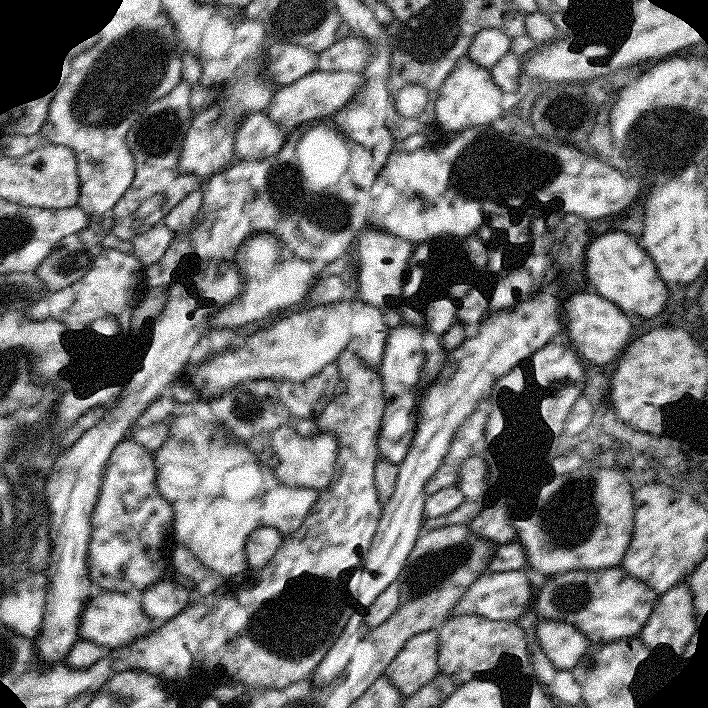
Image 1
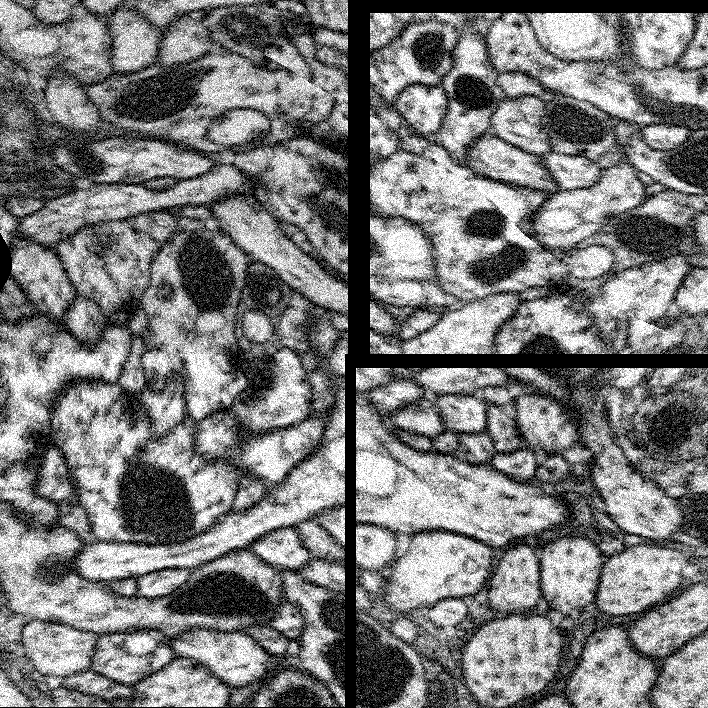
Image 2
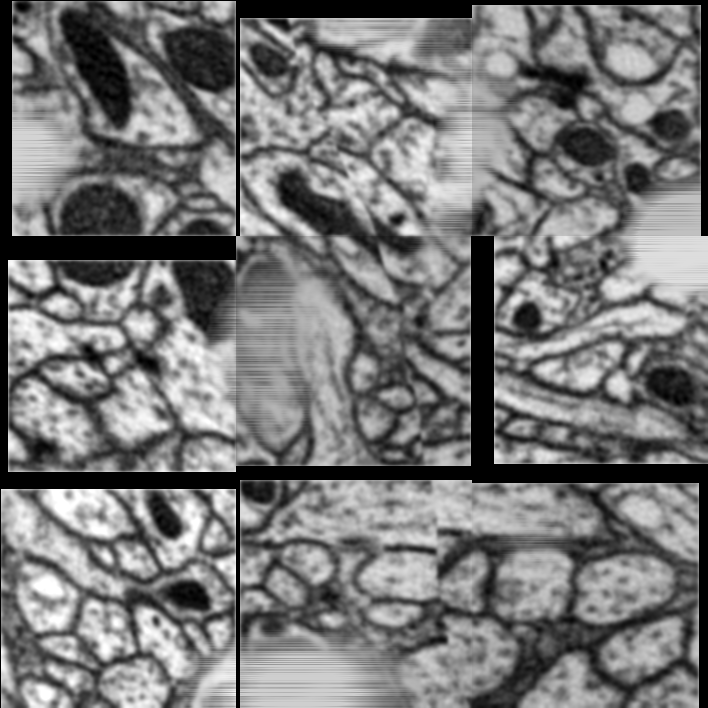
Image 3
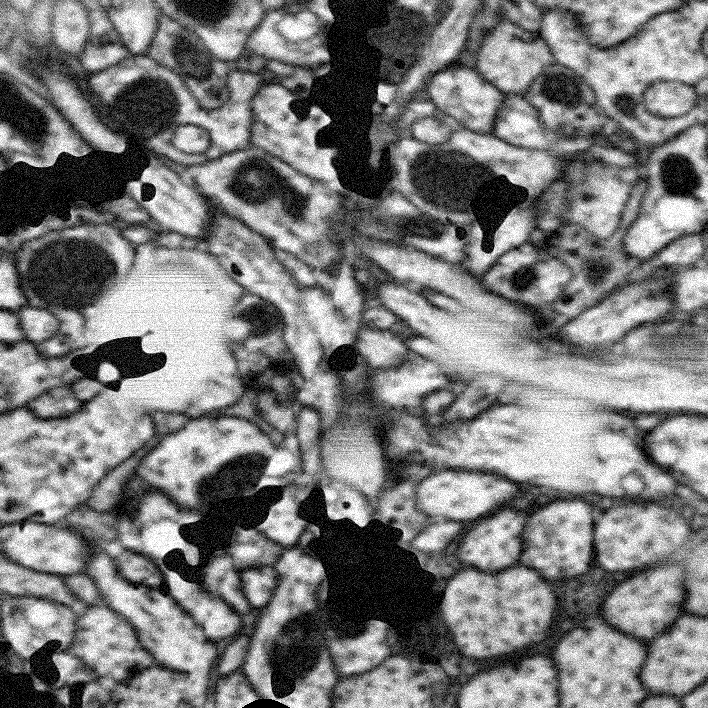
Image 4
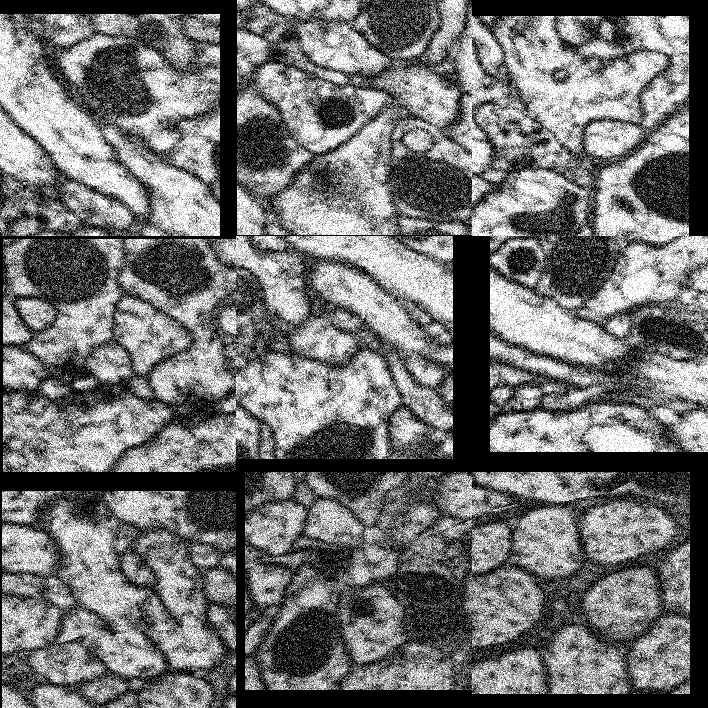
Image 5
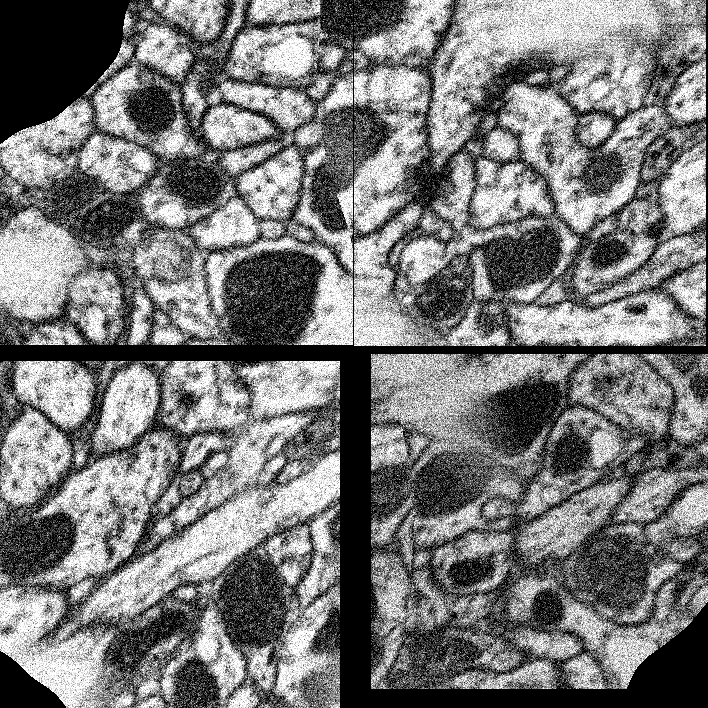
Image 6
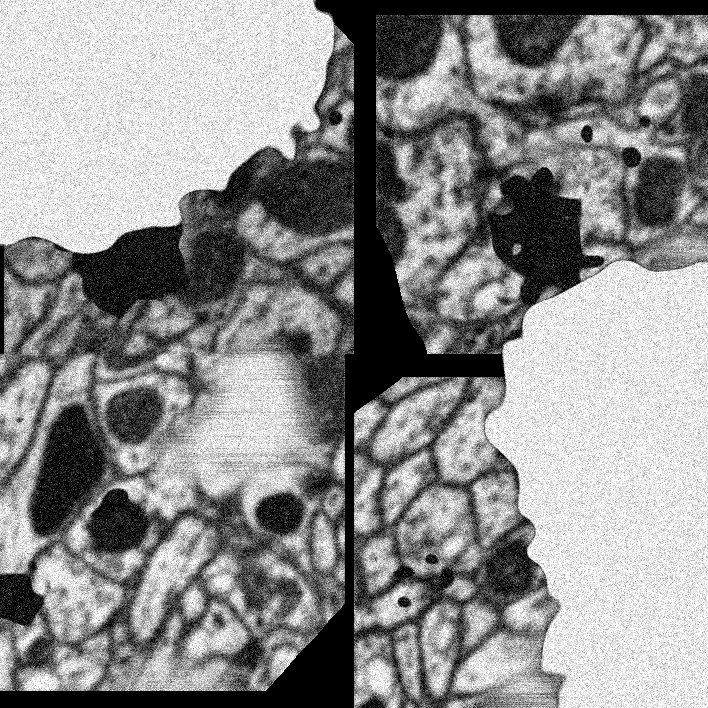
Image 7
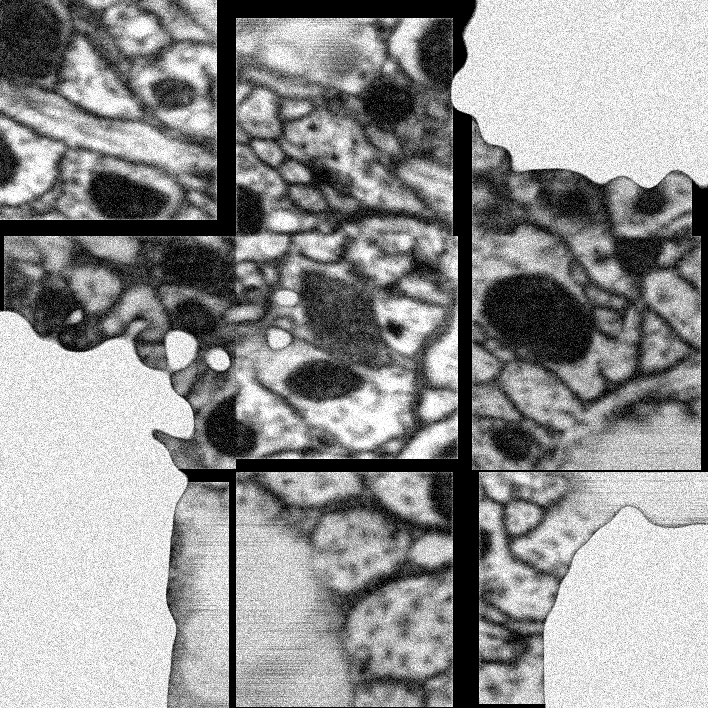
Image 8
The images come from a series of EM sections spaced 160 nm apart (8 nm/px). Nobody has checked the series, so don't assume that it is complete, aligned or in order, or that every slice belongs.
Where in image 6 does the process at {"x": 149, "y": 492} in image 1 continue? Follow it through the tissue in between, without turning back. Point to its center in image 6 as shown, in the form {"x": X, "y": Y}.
{"x": 587, "y": 187}

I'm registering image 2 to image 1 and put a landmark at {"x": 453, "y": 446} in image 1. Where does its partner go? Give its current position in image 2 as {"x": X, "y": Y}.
{"x": 335, "y": 509}

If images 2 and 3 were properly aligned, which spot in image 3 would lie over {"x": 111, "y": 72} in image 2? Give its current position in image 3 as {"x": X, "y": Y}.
{"x": 158, "y": 8}

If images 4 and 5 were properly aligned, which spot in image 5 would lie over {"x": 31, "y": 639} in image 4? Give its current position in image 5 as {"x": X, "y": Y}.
{"x": 24, "y": 641}

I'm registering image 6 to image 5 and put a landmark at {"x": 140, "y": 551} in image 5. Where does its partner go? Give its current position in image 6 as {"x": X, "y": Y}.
{"x": 341, "y": 59}

